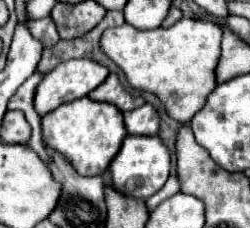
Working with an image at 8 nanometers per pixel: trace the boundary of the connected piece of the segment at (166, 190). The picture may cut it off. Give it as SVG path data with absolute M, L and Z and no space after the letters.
M172 174L172 176L168 178L168 182L164 184L164 188L162 188L162 190L158 190L154 196L150 196L150 200L146 200L148 210L154 210L162 200L166 200L166 198L170 198L170 196L178 194L178 192L180 192L180 180L178 180L178 176L176 176L176 174Z

